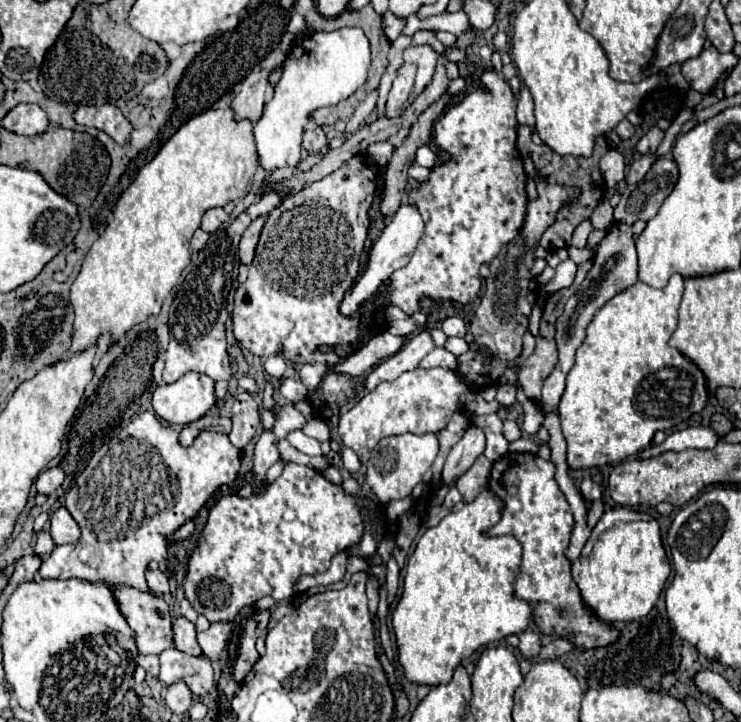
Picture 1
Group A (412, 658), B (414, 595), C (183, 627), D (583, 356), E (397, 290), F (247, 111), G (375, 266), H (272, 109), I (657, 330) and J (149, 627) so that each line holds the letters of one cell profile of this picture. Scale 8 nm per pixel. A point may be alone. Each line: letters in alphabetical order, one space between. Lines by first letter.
A B
C
D I
E
F
G
H
J

